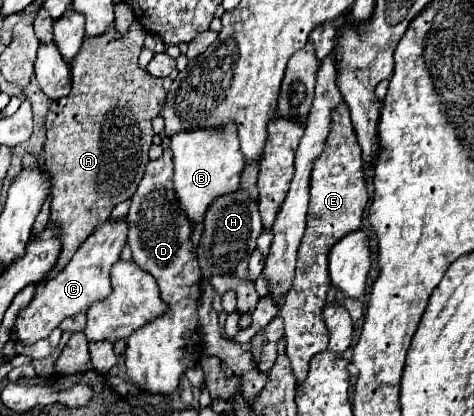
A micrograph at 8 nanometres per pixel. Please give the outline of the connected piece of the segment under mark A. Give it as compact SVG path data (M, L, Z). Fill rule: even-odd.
M131 23L125 35L119 35L115 27L99 37L87 35L71 61L71 93L51 103L45 123L45 169L55 177L51 221L63 229L63 251L49 275L57 275L73 259L81 243L105 223L113 207L135 193L143 177L149 161L147 151L155 135L151 119L161 113L161 101L165 99L163 81L143 73L137 65L145 37L147 31L139 23Z

